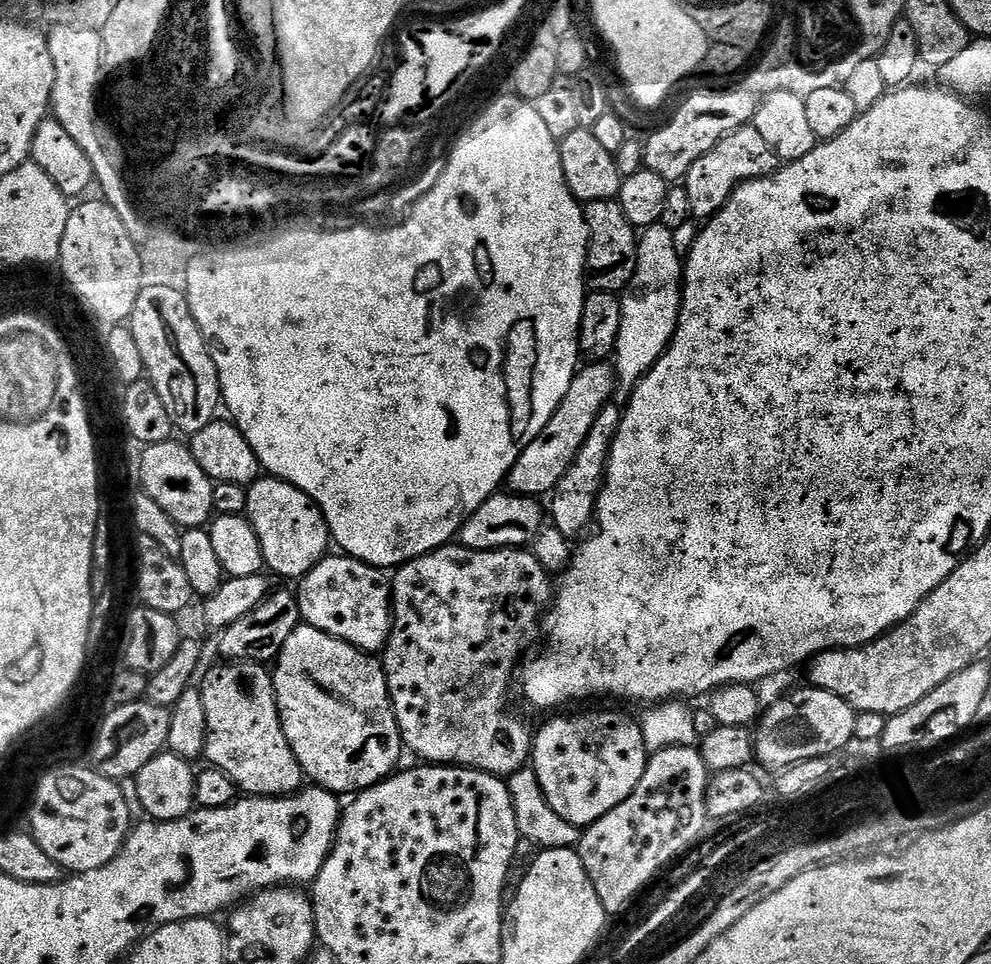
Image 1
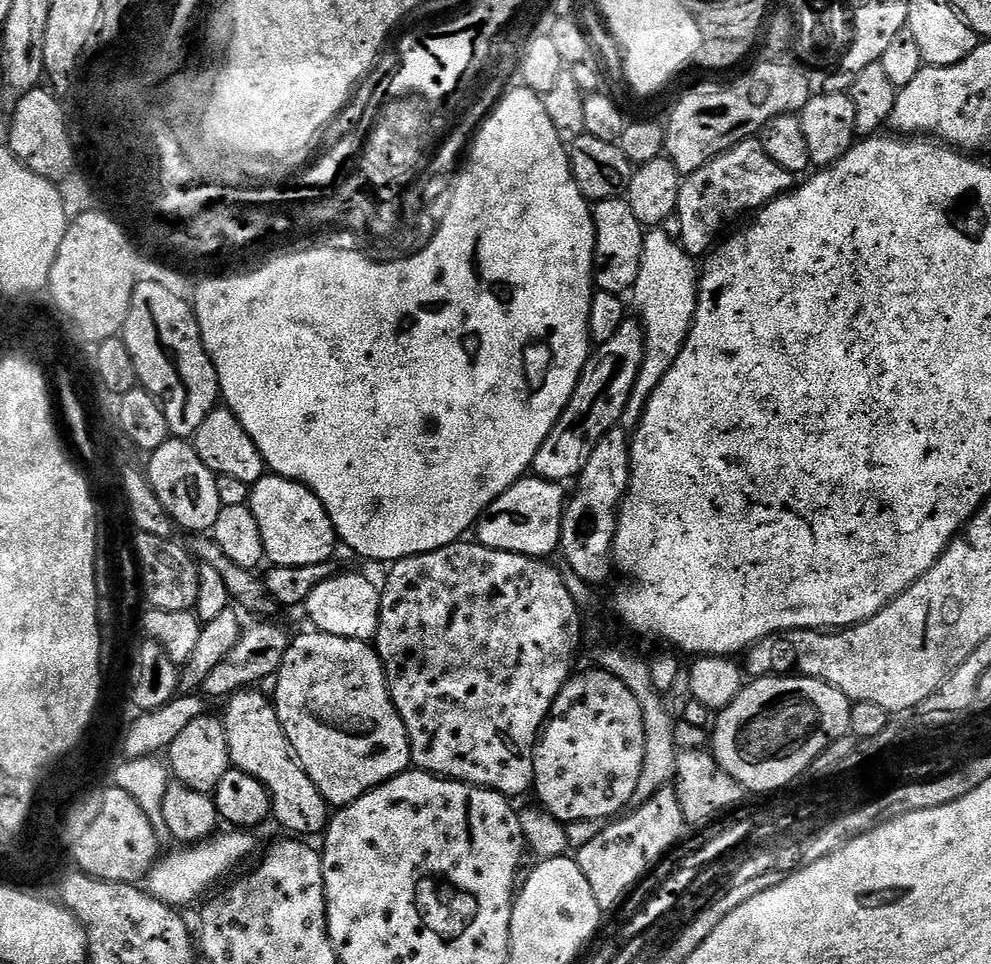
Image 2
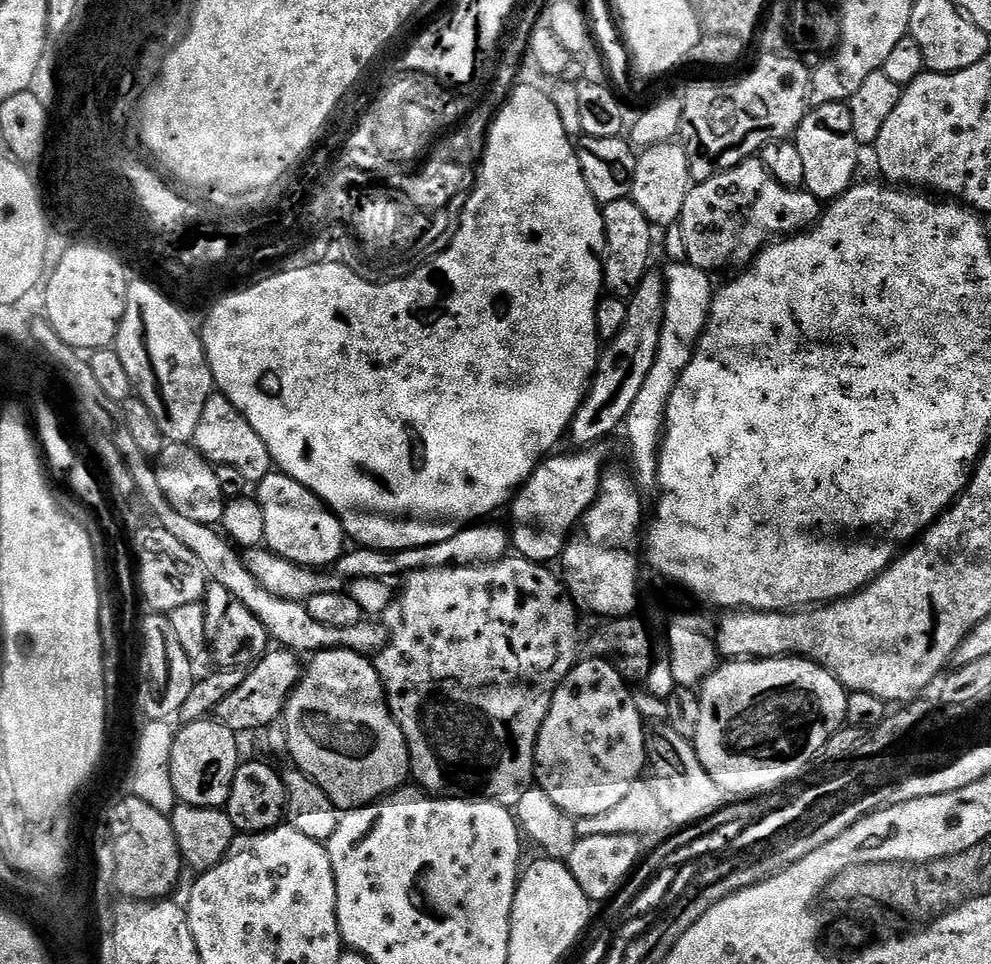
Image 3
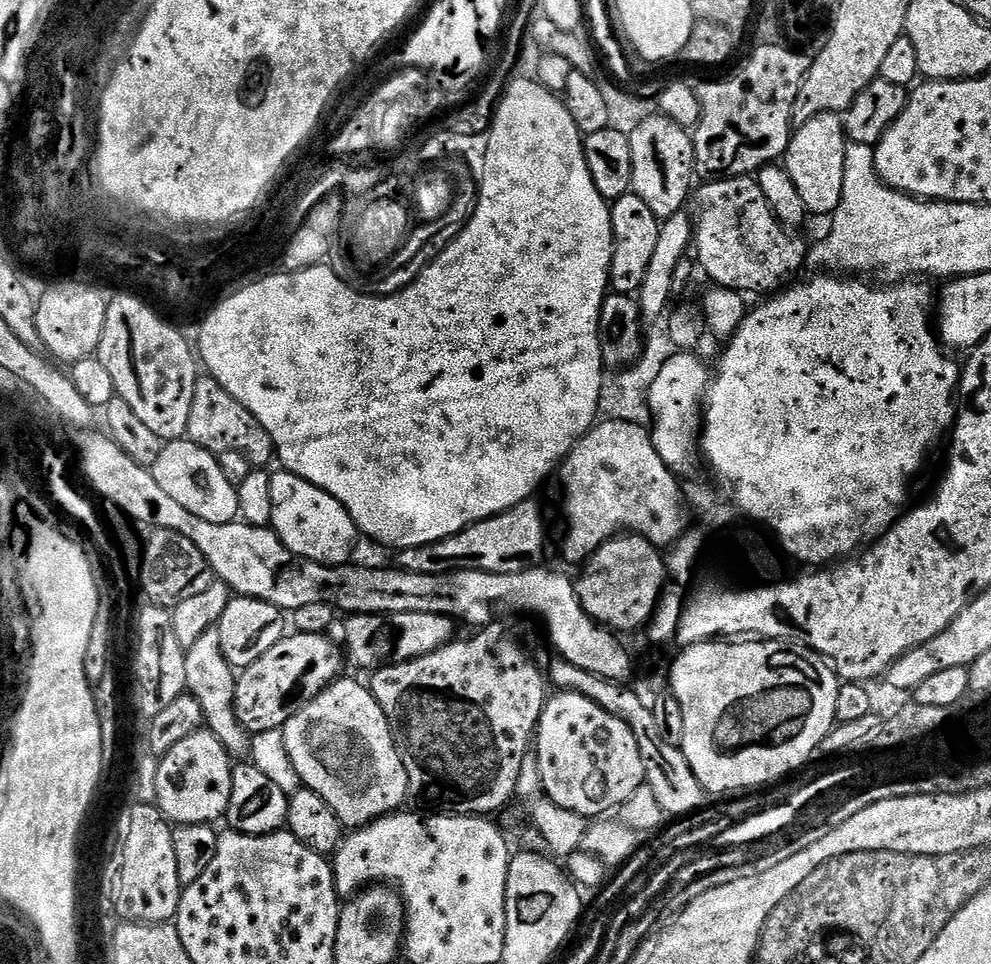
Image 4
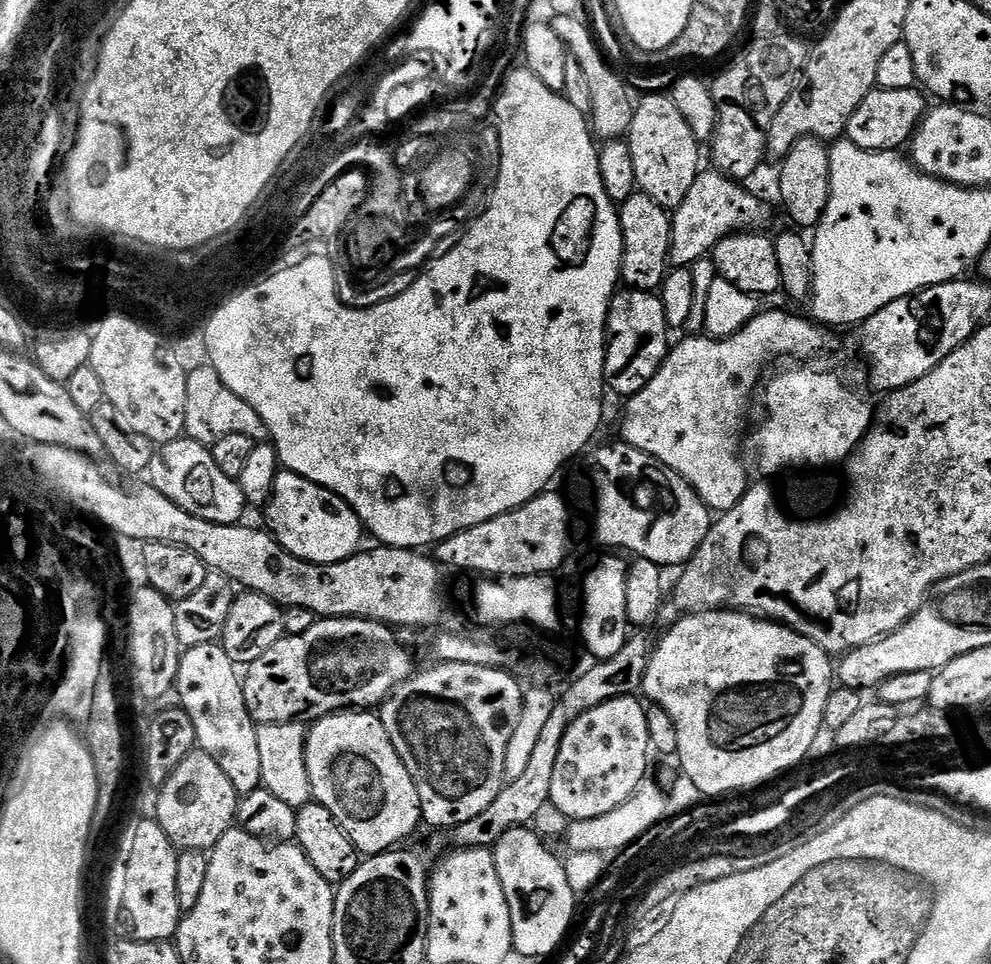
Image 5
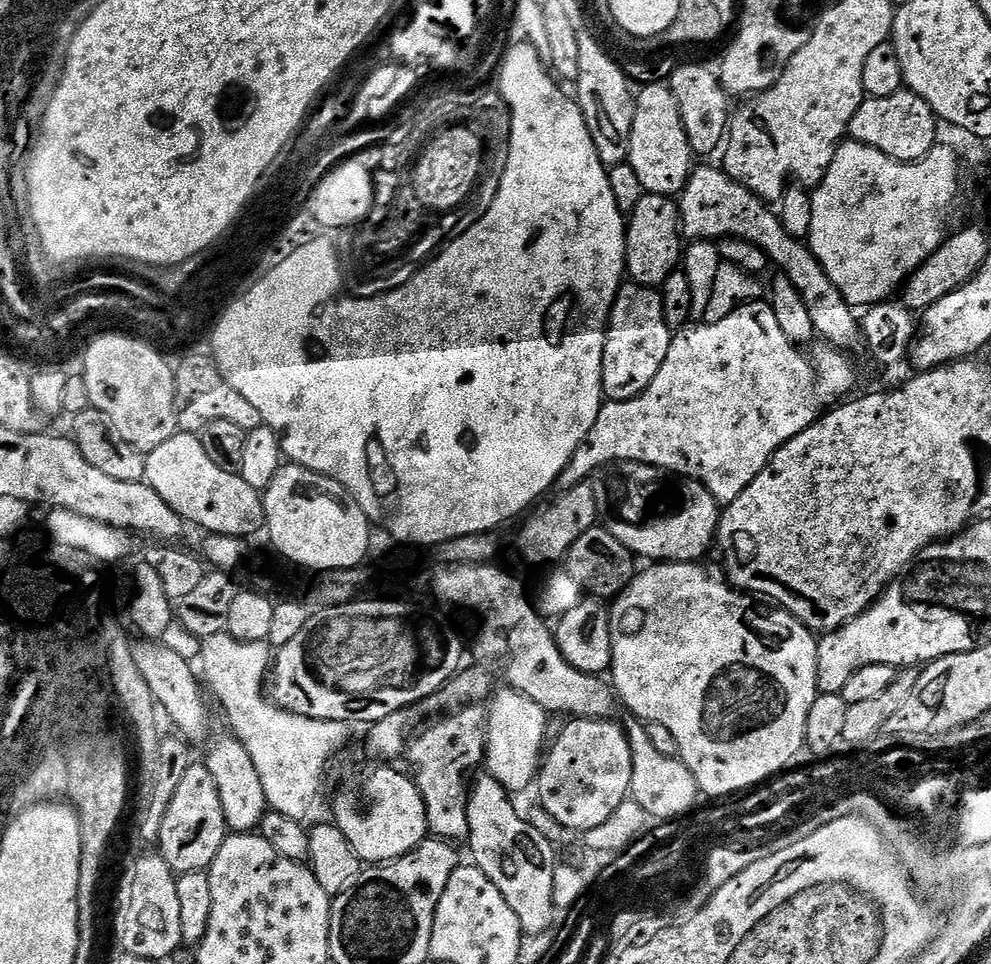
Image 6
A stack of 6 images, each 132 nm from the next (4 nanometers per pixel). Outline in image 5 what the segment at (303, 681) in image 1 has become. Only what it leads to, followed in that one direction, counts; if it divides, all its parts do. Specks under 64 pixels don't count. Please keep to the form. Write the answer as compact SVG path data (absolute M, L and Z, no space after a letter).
M345 710L336 712L333 716L323 716L321 720L311 721L310 727L307 729L304 737L304 764L305 774L309 778L309 786L311 788L311 799L317 804L326 806L326 810L330 810L330 814L334 814L334 822L338 822L338 826L344 832L344 837L353 844L357 853L369 857L379 856L382 852L393 851L397 846L403 845L400 843L416 827L421 827L422 817L420 814L420 803L418 802L418 792L414 786L414 782L410 778L410 774L406 770L406 766L402 762L402 758L398 758L398 750L394 750L394 746L390 742L390 734L386 734L386 726L382 726L380 717L375 711Z

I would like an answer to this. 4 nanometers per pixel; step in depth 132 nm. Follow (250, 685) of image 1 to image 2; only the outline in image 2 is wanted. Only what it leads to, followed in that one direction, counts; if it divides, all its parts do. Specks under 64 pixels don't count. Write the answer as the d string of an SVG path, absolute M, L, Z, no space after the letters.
M260 690L235 693L227 701L228 709L222 713L231 767L242 769L268 787L272 794L274 820L288 831L285 833L319 837L330 823L330 805L296 757L276 713L275 703L256 691Z

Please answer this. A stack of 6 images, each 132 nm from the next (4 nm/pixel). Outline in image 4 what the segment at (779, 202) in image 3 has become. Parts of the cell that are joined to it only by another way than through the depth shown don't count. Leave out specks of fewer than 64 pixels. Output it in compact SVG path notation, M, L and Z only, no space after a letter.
M739 176L729 180L701 183L695 189L694 204L695 200L696 212L694 211L692 230L694 260L699 271L701 268L712 279L711 283L715 287L729 288L741 294L749 294L748 292L775 294L797 279L796 271L799 270L800 263L803 265L808 258L809 241L804 241L800 234L793 234L780 223L770 210L770 202L766 202L766 194L762 194L756 179L752 176Z

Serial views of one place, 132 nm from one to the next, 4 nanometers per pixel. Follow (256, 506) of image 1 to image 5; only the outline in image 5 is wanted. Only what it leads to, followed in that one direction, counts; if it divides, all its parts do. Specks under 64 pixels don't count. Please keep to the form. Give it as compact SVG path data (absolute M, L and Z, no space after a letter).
M281 470L276 474L272 497L266 505L268 524L277 542L290 554L315 564L333 564L361 551L362 525L358 514L338 494L298 474Z

